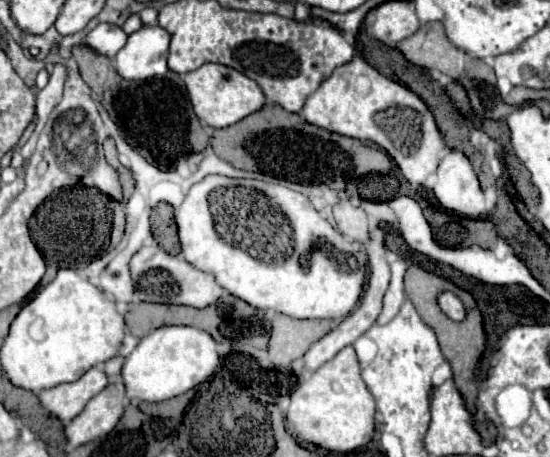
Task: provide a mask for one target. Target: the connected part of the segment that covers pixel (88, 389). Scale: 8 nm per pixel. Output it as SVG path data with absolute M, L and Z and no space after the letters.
M90 368L80 380L70 382L70 384L60 384L50 390L42 390L36 394L42 402L42 406L54 416L60 418L62 424L68 424L84 406L88 404L90 398L94 398L104 386L108 384L104 370L100 368Z

